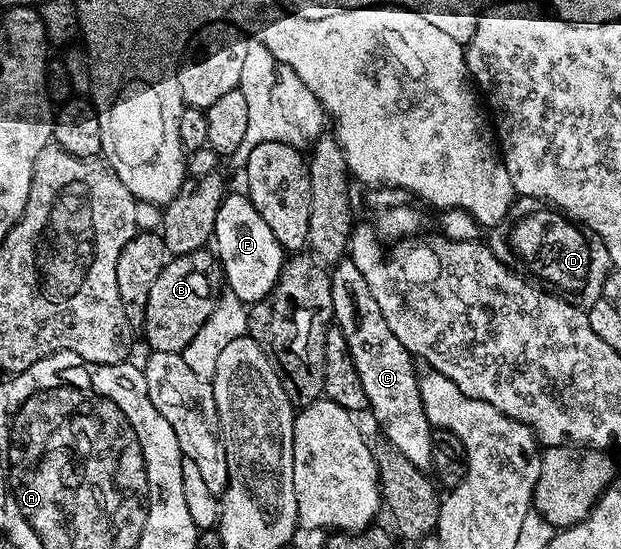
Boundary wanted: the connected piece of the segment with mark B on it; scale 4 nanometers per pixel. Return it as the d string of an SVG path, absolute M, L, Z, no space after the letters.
M210 250L194 251L188 255L168 258L145 305L145 321L141 334L147 338L148 348L161 353L181 353L197 337L197 329L211 316L217 302L217 290L211 278L217 275L217 259Z

